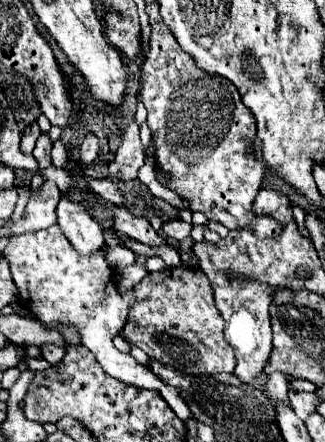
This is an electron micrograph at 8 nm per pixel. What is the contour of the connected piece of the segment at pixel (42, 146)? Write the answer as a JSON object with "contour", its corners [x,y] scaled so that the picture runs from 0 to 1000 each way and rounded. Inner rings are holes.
{"contour":[[[123,305],[98,342],[105,360],[117,364],[117,396],[129,396],[129,387],[154,373],[154,337],[160,337],[160,319],[148,314],[148,305]]]}

